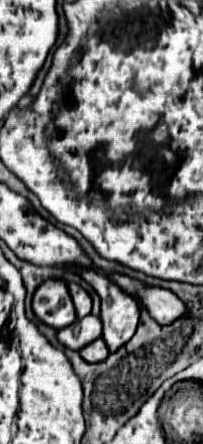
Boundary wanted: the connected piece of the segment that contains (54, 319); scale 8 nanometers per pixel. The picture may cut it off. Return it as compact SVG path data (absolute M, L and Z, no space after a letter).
M45 281L33 295L33 311L45 325L57 331L77 319L65 281Z

